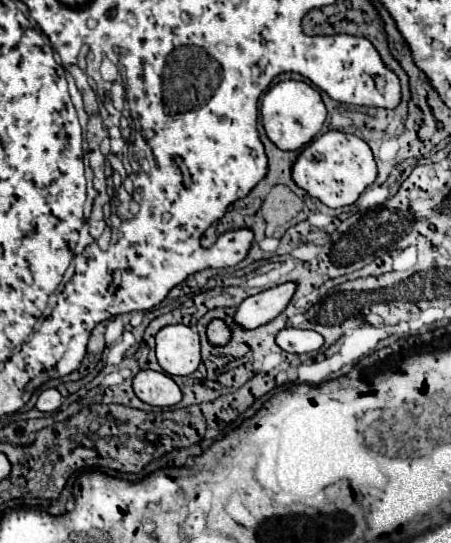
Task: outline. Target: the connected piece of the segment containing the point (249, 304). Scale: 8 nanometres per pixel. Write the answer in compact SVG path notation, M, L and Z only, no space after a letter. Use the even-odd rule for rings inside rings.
M287 282L287 284L275 286L265 292L255 294L255 296L245 298L233 316L235 324L239 324L245 330L255 330L255 328L271 322L285 310L293 292L295 292L295 284Z

